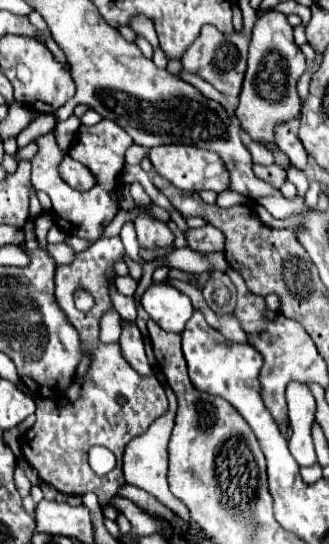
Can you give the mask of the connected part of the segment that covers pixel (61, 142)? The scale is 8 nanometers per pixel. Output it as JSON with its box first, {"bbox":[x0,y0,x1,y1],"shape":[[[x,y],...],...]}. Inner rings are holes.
{"bbox":[54,116,80,152],"shape":[[[70,116],[68,120],[56,124],[54,136],[56,136],[56,142],[58,142],[58,146],[60,146],[62,152],[68,152],[70,144],[74,142],[74,136],[78,132],[78,126],[80,126],[80,120],[76,116]]]}

